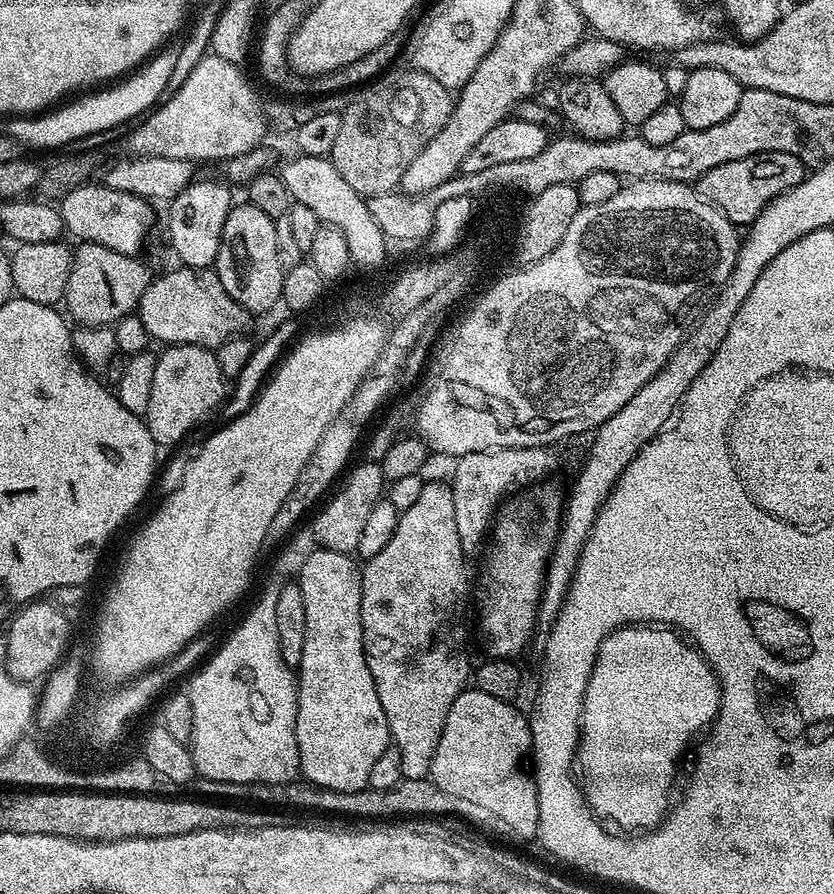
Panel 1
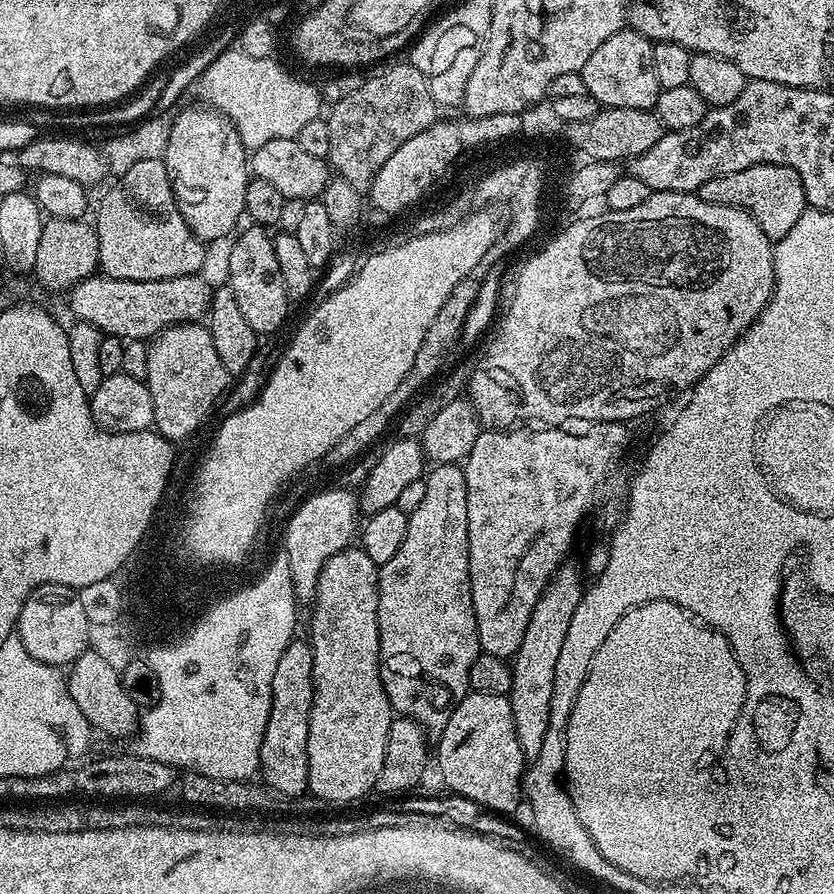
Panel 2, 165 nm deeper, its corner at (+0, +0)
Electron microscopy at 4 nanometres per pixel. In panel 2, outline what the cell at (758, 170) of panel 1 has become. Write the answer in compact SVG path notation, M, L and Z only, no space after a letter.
M759 164L738 170L738 174L710 178L710 182L706 182L706 186L702 186L698 194L711 204L734 206L750 213L773 242L782 239L808 208L802 178L798 178L797 172L790 170L790 166L781 164Z

